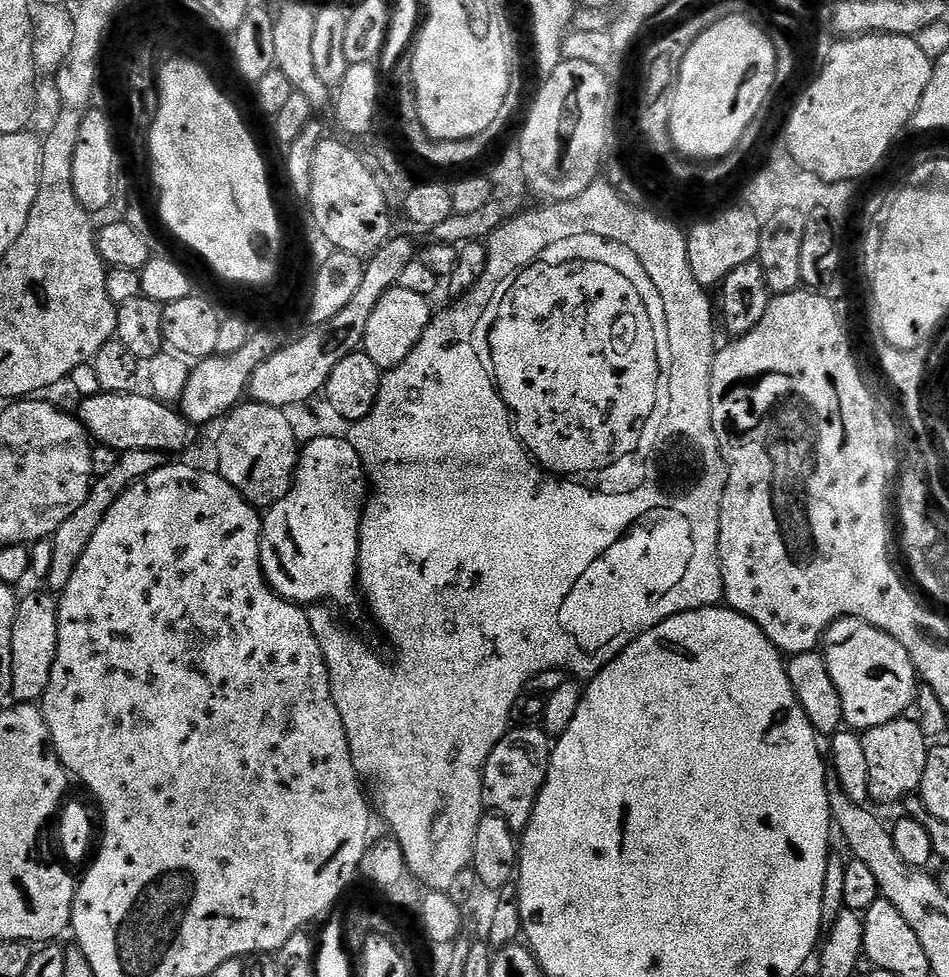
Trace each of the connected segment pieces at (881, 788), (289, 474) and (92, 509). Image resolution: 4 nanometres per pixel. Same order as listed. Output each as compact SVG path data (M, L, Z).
M909 718L891 720L863 733L862 750L866 750L866 763L870 766L869 797L880 804L892 804L911 797L919 789L926 770L930 741L924 732Z
M244 402L223 417L223 424L220 441L216 444L220 475L234 490L241 492L253 508L271 508L292 489L292 478L296 474L298 443L286 422L284 409Z
M130 450L117 455L114 470L110 470L110 474L99 477L93 483L92 487L88 489L86 502L82 502L82 506L78 506L78 510L74 510L74 514L70 514L70 518L66 518L66 522L62 522L62 526L58 526L56 535L51 537L52 557L48 560L48 584L53 588L49 588L53 593L63 592L66 582L70 582L70 578L78 566L78 558L82 558L90 538L94 538L94 530L98 530L98 526L102 526L102 518L106 514L106 510L110 510L110 506L114 506L114 502L131 484L136 483L137 480L143 480L152 472L157 472L158 469L164 467L165 463L166 456L162 452Z

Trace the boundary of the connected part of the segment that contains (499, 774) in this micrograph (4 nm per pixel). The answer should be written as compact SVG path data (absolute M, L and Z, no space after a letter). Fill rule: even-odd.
M513 727L494 746L490 758L486 758L482 778L482 802L491 815L502 818L506 826L517 834L528 829L538 794L548 773L550 738L543 727Z

